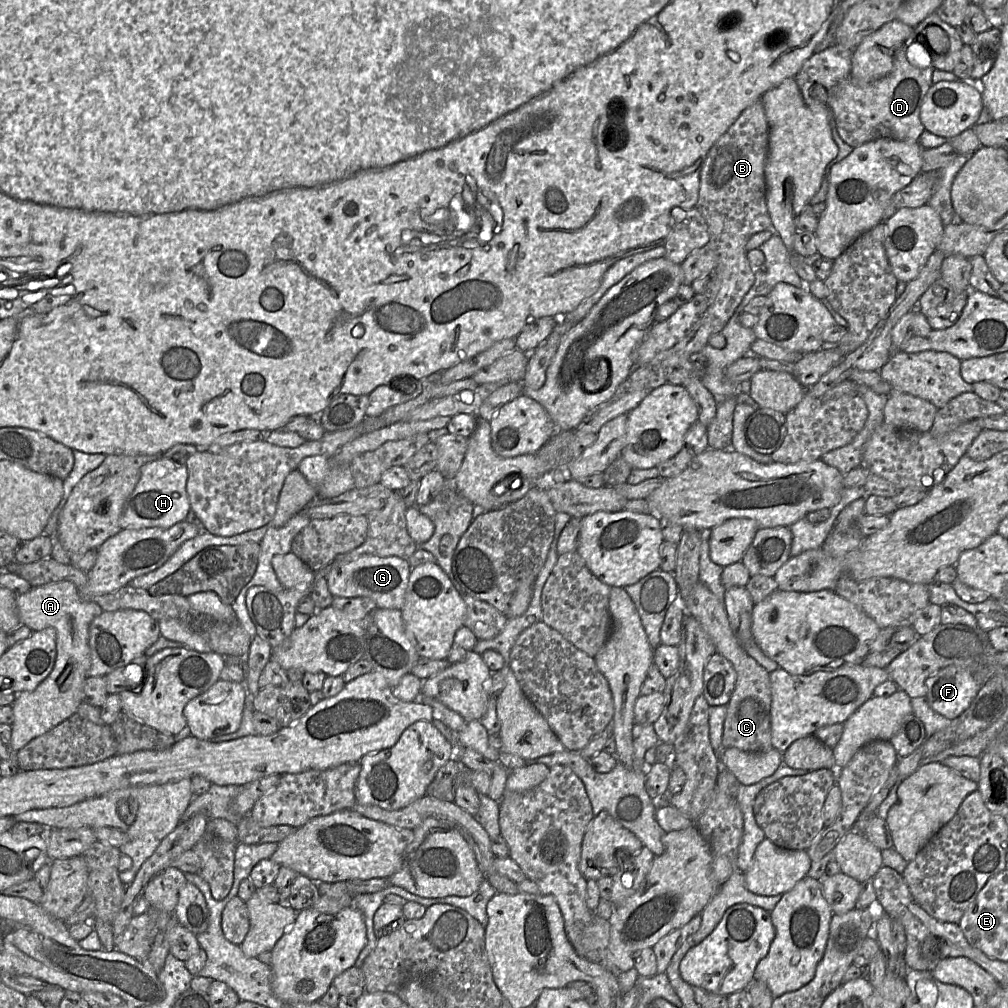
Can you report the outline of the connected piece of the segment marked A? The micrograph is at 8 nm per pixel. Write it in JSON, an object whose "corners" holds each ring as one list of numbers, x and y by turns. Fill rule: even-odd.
{"corners":[[70,581,33,587,29,592,17,595,16,605,22,625,32,631,54,628,57,633,57,656,52,672,35,690,17,693,11,705,14,721,10,725,9,744,18,751,77,712,84,700,84,684,90,667,89,627,103,610,95,601,83,596]]}

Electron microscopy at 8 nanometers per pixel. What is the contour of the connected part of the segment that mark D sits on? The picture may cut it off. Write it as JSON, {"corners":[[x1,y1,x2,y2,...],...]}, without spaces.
{"corners":[[905,43,896,51,893,68,885,77,870,83,857,83,848,77,830,90,827,106,835,119,837,132,841,139,853,148,881,138,919,142,921,134,925,131,920,120,920,109,928,90,933,85,932,75,935,68,928,52,922,53,924,61,919,55,917,63,914,63,919,67,912,64,907,58,907,47,908,45]]}

